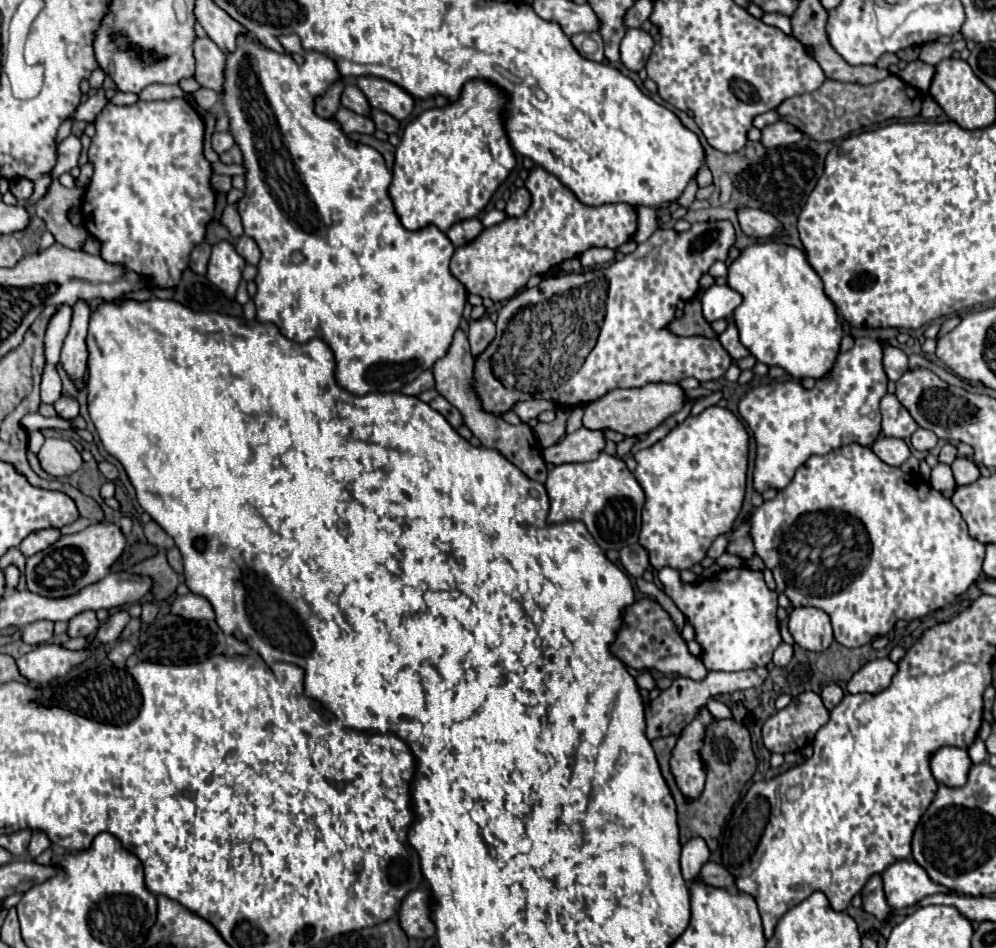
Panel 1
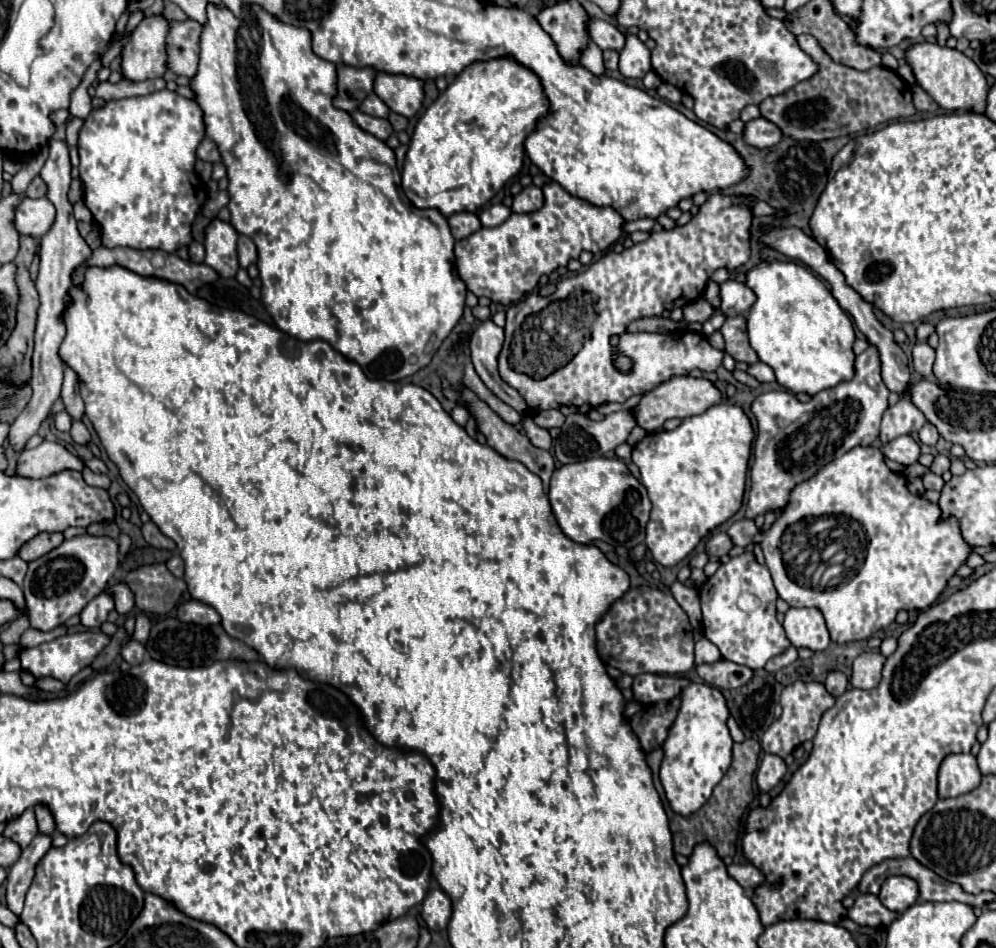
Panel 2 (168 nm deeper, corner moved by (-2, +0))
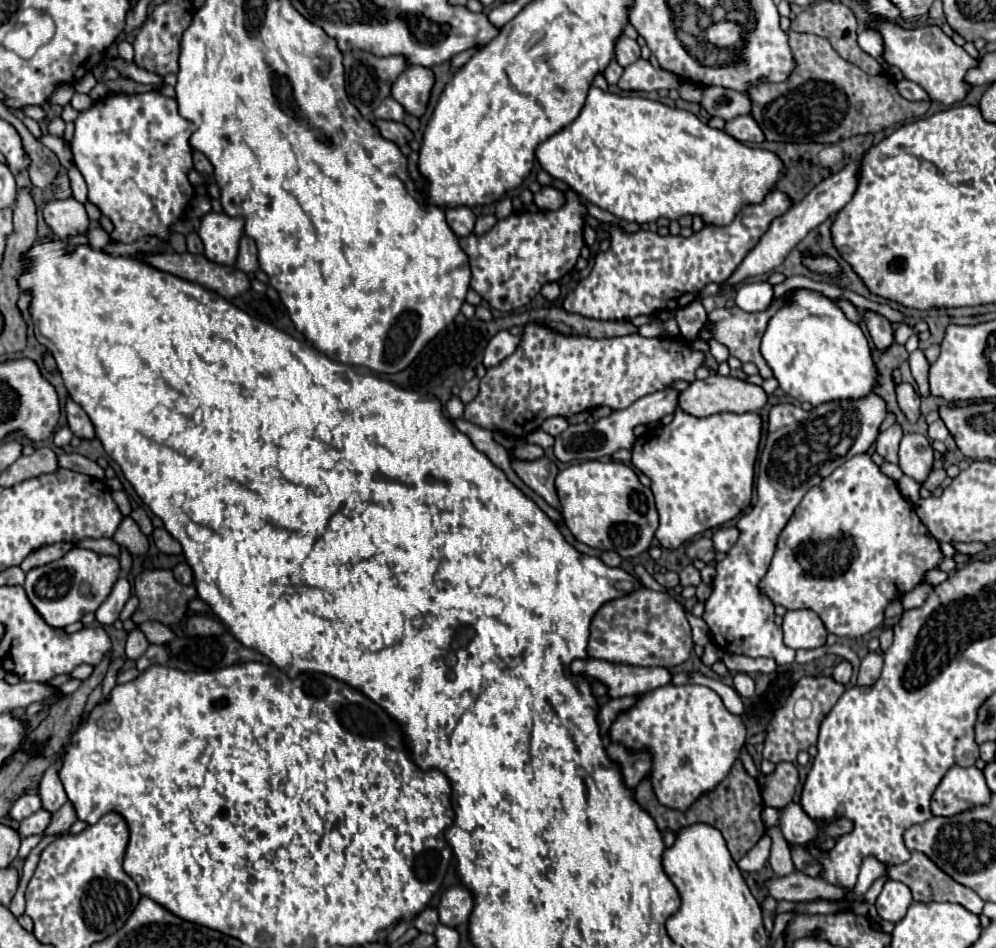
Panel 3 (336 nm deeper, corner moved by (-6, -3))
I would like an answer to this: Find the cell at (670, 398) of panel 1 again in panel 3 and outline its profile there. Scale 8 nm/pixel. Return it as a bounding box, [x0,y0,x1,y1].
[677,375,767,417]

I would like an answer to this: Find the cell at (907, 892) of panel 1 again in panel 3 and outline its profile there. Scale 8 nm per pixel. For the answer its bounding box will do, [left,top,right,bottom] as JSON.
[875,879,913,923]

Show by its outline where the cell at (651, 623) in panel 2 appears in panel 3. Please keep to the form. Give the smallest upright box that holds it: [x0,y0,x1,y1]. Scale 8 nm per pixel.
[589,587,693,669]

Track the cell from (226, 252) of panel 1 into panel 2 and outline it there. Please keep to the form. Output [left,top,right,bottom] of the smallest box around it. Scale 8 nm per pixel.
[205,218,239,278]

